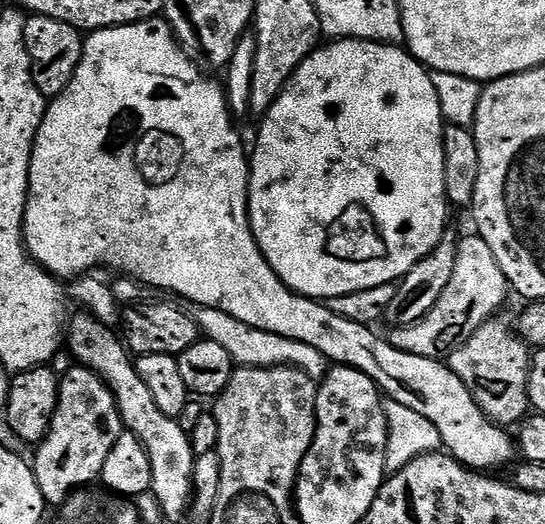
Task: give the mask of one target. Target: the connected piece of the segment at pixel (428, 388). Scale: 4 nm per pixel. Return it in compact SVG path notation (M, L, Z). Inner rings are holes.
M164 17L144 19L141 23L127 23L121 27L103 27L101 31L93 31L85 38L82 61L78 65L70 85L61 95L55 96L47 104L44 120L36 134L36 144L32 150L30 177L28 178L28 204L24 214L24 246L28 248L29 255L61 281L72 281L77 277L87 276L89 273L95 272L92 271L95 267L100 267L105 263L106 266L113 267L116 273L131 276L132 279L139 280L142 284L158 287L172 295L181 295L182 298L189 299L189 304L221 310L222 313L229 314L230 317L244 322L246 326L256 327L266 333L280 334L284 338L312 345L333 364L344 364L366 373L366 377L373 379L377 387L391 402L406 405L406 409L414 409L414 413L422 413L422 417L429 419L434 425L434 429L438 429L441 444L446 448L447 454L454 455L456 460L464 464L465 467L470 467L473 471L488 473L493 470L491 467L506 466L511 461L512 454L515 456L518 451L513 436L511 439L504 432L507 430L501 424L492 422L491 417L476 404L471 387L467 387L452 372L447 362L427 359L421 355L406 353L402 349L398 349L385 336L383 339L382 336L375 335L372 332L375 330L369 324L346 321L346 317L338 317L338 313L334 313L323 302L307 299L305 295L290 290L280 280L278 273L274 273L274 269L268 264L266 257L260 251L260 246L256 243L252 232L252 222L248 217L250 155L246 147L244 151L244 143L240 140L235 125L232 124L234 112L230 106L229 96L222 83L222 88L220 88L218 80L207 79L200 72L201 64L199 62L196 62L197 64L192 62L196 61L181 46L172 29L172 24Z

